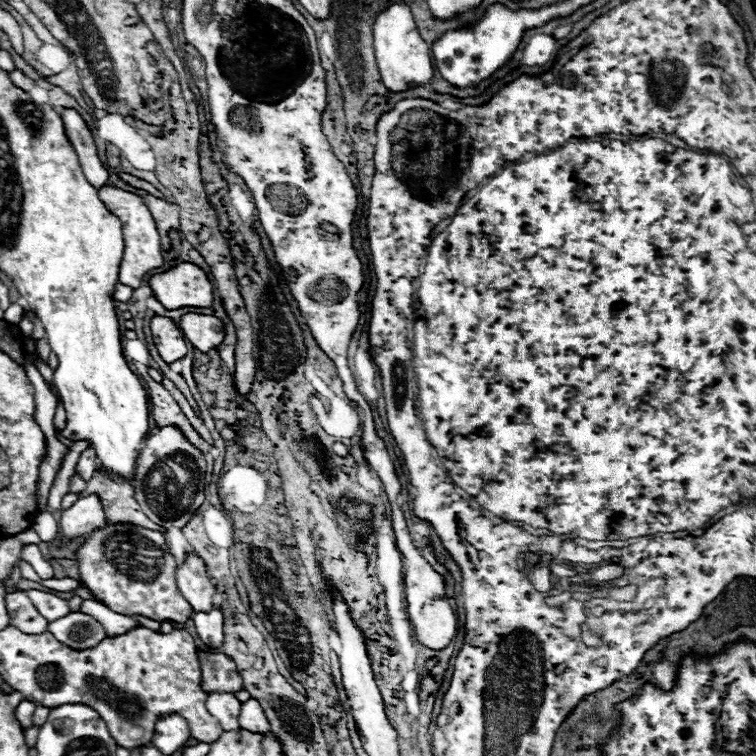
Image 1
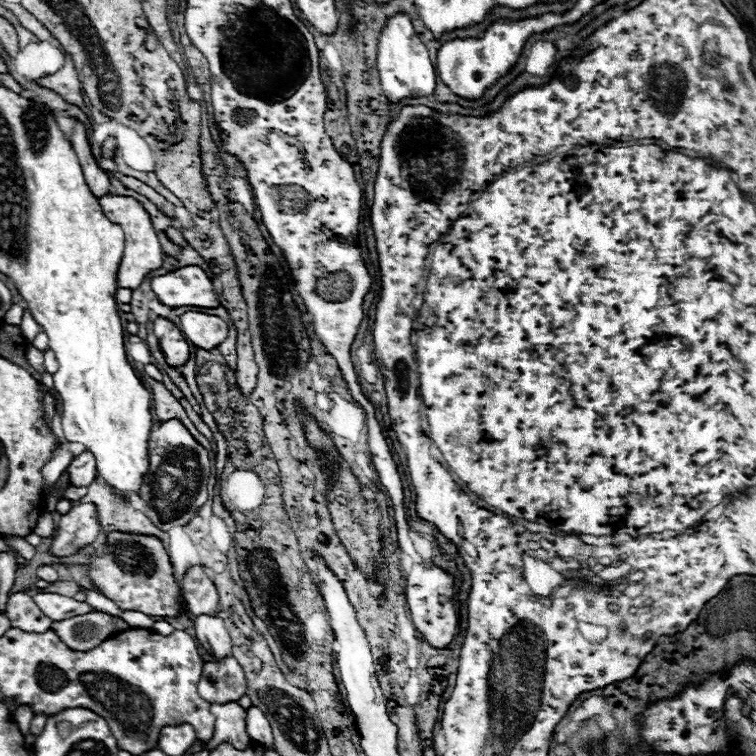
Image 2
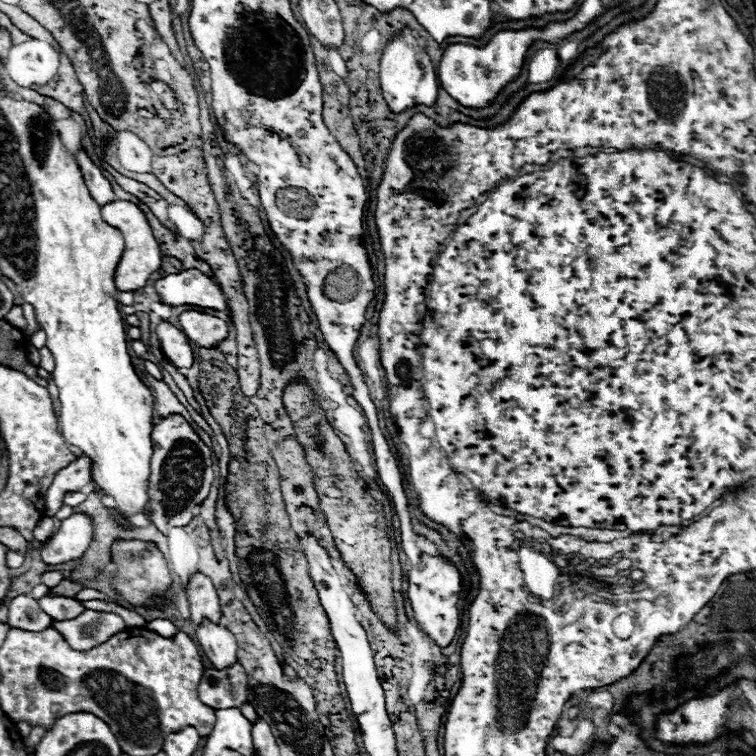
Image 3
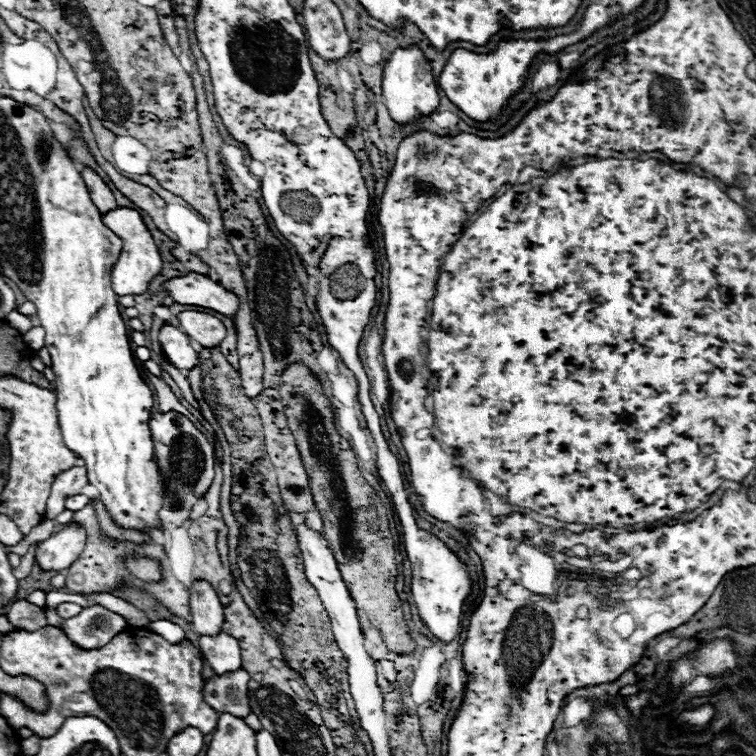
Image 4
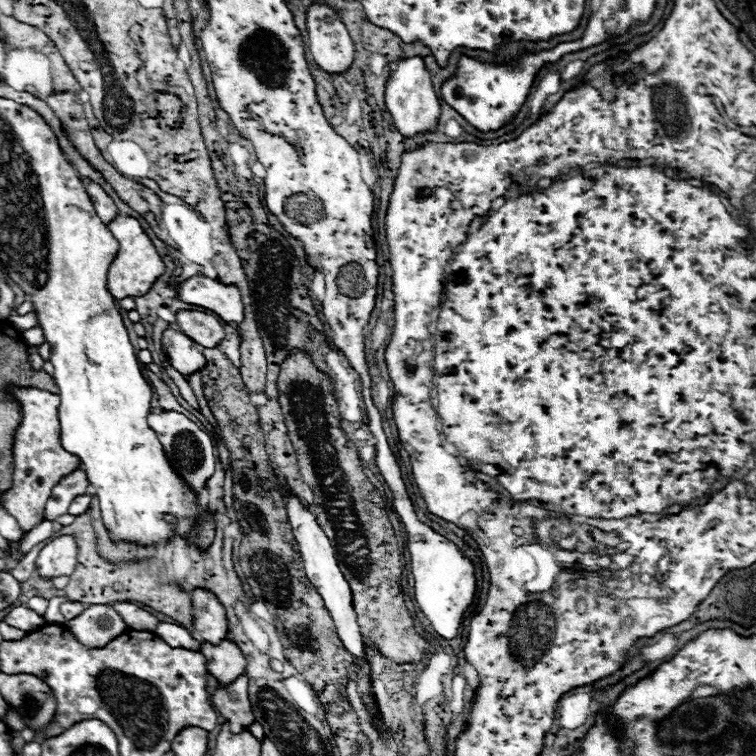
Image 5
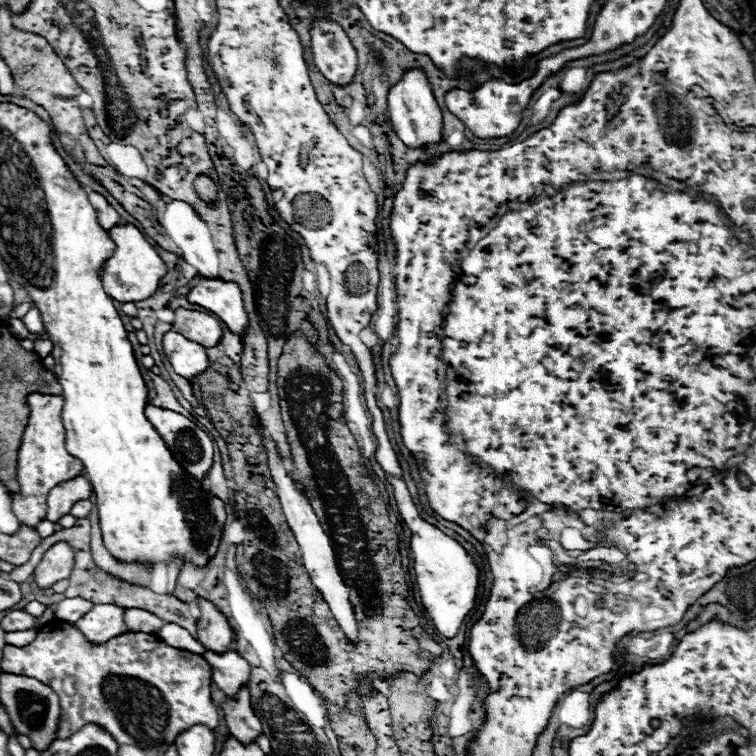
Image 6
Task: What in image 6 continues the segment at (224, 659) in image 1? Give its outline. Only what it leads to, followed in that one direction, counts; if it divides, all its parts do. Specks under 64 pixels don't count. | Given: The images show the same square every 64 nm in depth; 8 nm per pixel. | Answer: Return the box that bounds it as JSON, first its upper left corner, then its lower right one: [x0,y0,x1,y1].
[222,688,262,746]

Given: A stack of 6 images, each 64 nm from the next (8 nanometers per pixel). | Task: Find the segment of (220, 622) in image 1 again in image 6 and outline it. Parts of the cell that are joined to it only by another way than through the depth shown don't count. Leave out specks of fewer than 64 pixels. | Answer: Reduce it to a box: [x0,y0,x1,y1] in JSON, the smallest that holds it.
[204,650,250,698]

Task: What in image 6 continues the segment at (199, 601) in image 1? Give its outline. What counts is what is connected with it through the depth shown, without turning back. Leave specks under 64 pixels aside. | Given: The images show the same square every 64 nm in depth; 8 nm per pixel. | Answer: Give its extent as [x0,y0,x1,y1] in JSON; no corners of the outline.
[198,600,234,654]

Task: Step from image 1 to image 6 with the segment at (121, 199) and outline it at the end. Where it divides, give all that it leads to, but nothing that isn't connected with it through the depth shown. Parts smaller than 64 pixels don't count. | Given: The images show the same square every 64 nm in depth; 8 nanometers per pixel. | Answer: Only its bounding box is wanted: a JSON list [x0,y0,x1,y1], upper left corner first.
[100,224,166,302]

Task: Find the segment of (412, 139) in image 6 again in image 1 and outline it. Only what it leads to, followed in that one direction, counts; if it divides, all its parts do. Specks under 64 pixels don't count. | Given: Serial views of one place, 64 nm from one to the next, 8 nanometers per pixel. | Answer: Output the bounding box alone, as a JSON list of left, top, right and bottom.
[374,4,432,92]

